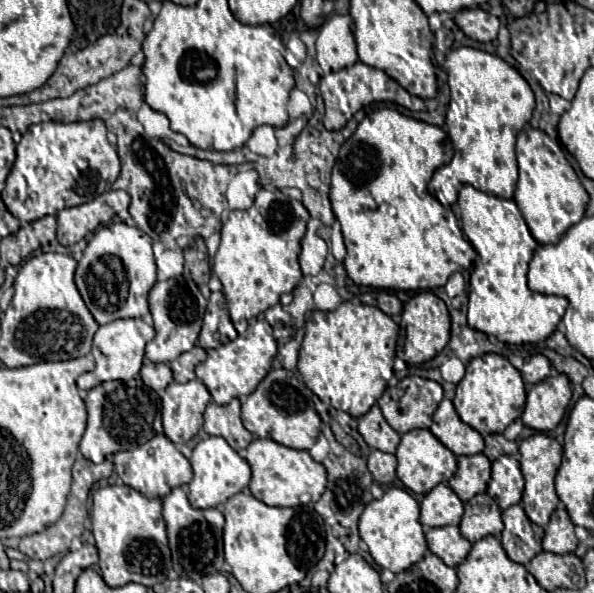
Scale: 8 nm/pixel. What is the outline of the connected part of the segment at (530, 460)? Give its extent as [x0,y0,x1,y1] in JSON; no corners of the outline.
[519,434,563,526]

